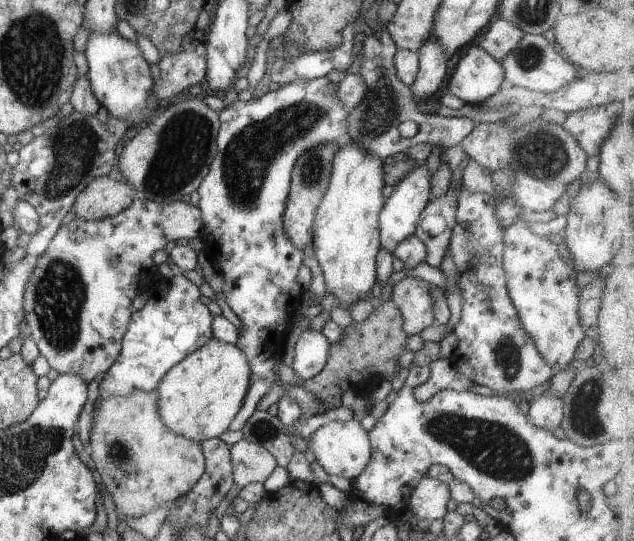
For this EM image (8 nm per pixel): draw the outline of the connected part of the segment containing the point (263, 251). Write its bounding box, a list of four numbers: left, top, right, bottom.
[196,76,349,431]

